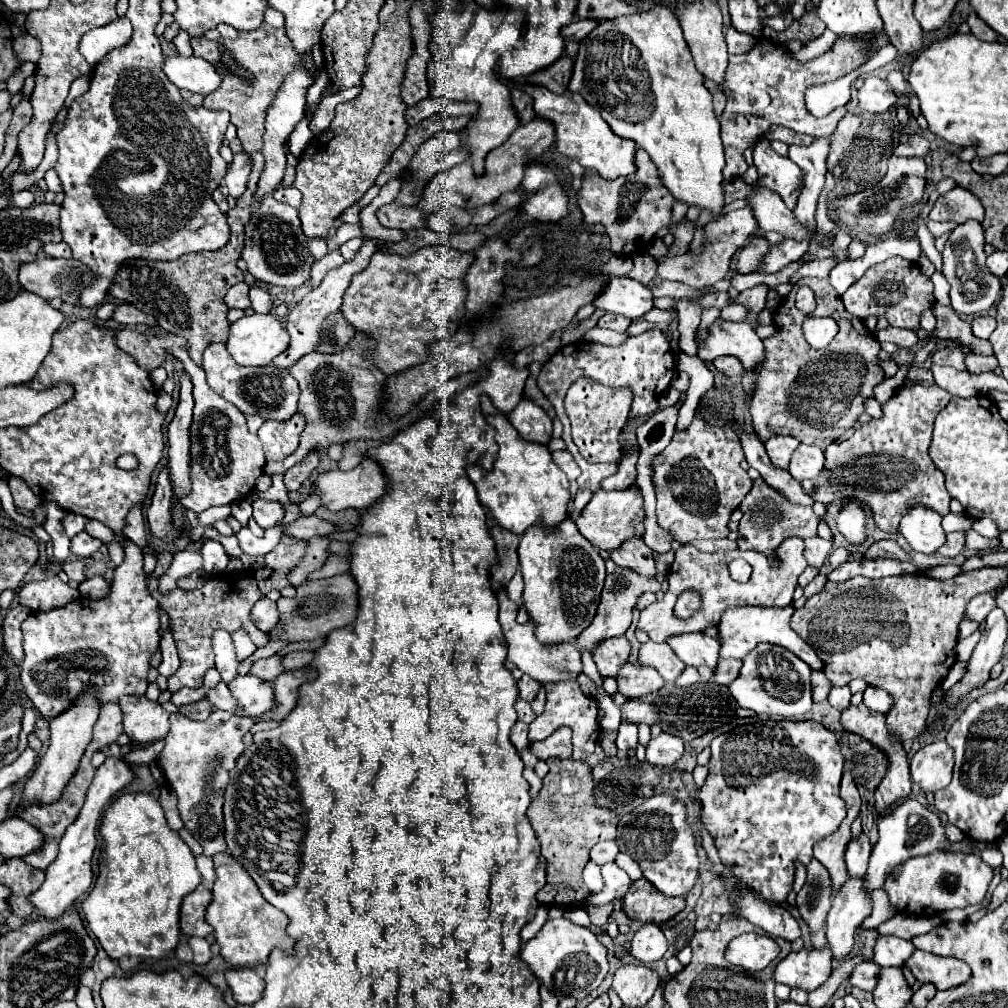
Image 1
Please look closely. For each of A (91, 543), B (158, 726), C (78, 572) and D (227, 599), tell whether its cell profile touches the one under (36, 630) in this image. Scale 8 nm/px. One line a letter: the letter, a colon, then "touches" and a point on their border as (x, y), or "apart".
A: touches (94, 536)
B: touches (128, 695)
C: apart
D: touches (150, 591)

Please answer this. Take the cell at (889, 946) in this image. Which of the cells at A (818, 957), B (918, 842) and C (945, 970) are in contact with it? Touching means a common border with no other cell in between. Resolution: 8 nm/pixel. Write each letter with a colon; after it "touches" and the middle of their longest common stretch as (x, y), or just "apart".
A: apart
B: apart
C: touches (910, 957)

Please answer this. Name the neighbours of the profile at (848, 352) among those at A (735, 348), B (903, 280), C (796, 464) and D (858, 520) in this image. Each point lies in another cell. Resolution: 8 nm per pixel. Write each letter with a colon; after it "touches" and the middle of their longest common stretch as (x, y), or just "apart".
A: touches (761, 367)
B: touches (848, 311)
C: touches (812, 444)
D: apart

